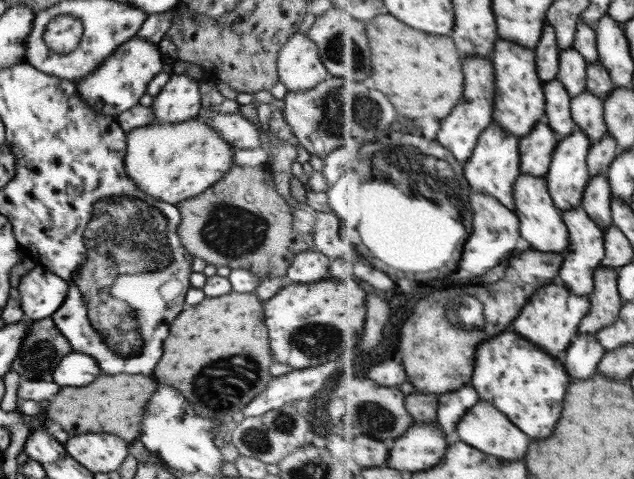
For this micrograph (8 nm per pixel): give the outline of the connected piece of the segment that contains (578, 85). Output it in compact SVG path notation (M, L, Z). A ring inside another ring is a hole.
M575 48L560 52L560 71L557 80L565 84L571 98L587 90L588 62Z

